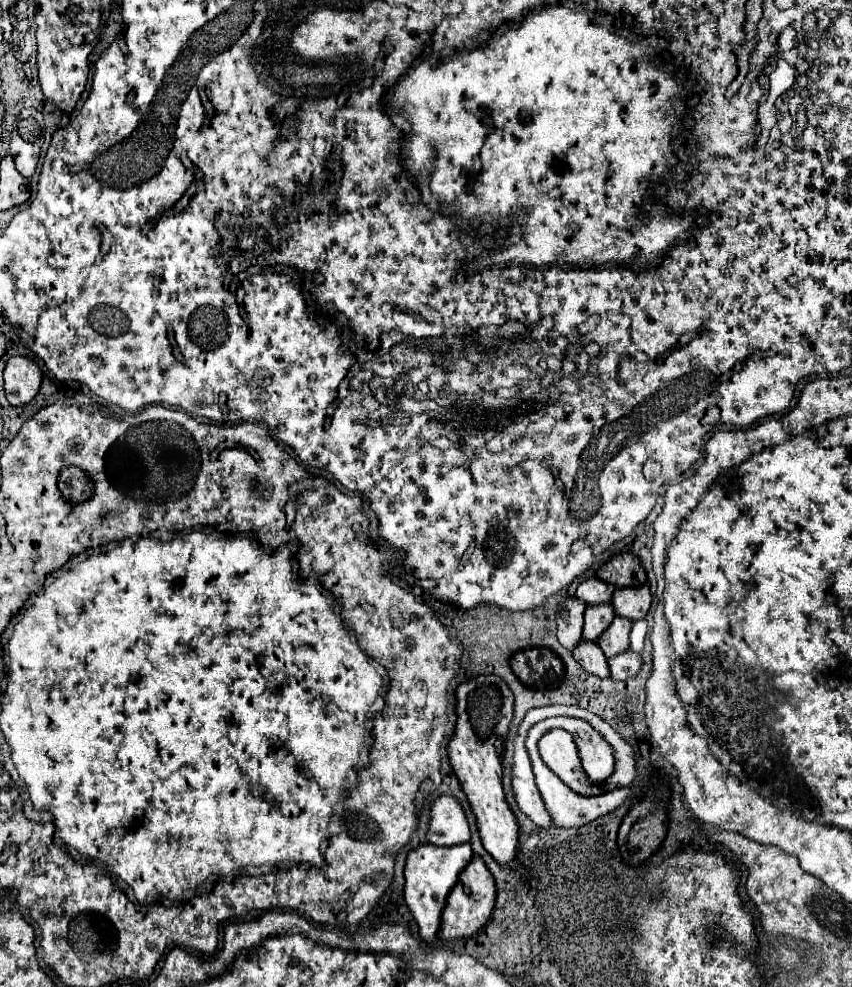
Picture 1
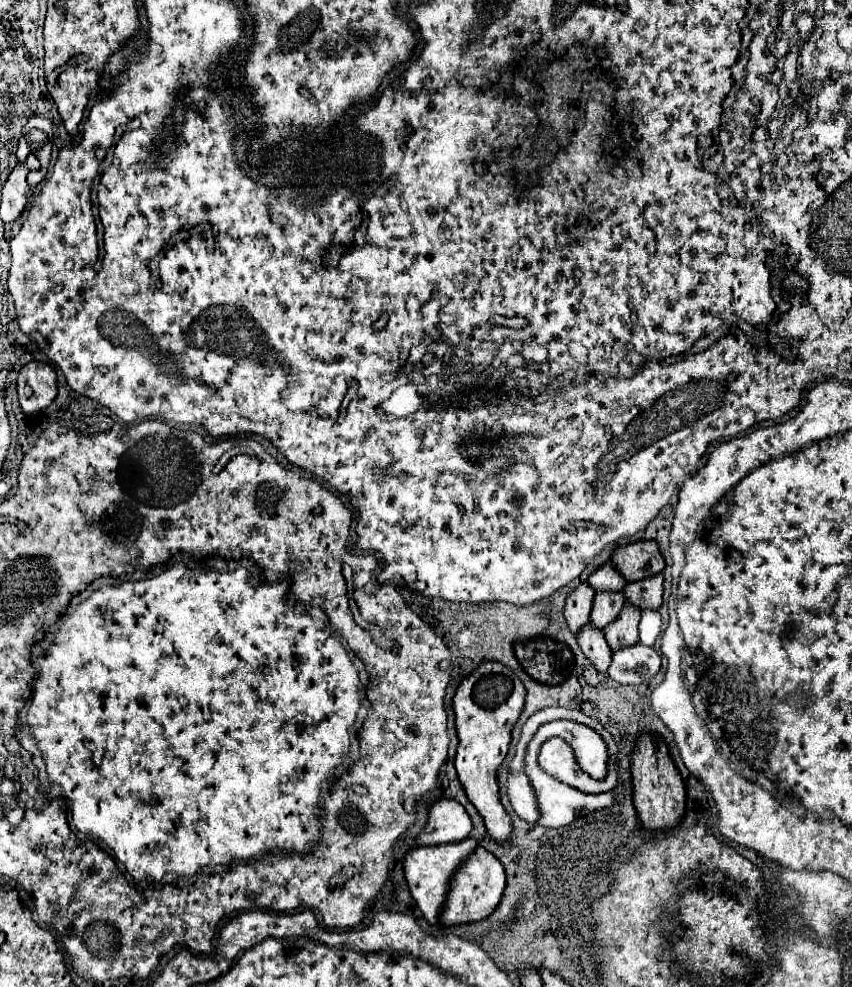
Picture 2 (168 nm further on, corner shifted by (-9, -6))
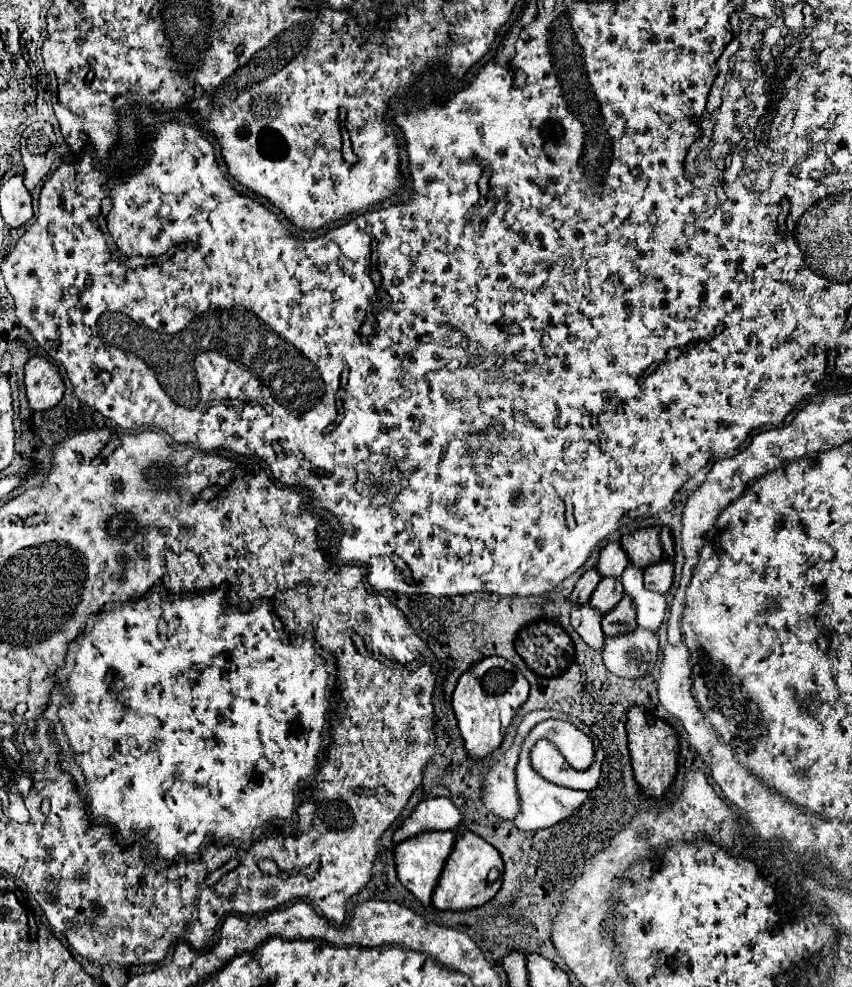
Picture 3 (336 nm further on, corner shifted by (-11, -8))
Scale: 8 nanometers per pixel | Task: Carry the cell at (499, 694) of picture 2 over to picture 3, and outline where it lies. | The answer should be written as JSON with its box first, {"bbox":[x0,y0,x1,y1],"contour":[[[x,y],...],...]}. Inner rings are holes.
{"bbox":[452,657,530,759],"contour":[[[486,657],[472,665],[466,673],[462,673],[452,697],[452,707],[468,755],[482,759],[496,747],[500,747],[506,727],[512,723],[512,717],[516,715],[520,705],[528,699],[528,689],[530,685],[516,669],[516,665],[502,657]]]}

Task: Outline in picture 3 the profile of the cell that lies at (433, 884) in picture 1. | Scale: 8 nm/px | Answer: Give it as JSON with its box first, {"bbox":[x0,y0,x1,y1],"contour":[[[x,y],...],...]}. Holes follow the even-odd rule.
{"bbox":[394,831,456,905],"contour":[[[444,831],[444,833],[422,833],[420,837],[414,837],[412,841],[402,841],[394,847],[394,863],[396,863],[396,873],[398,879],[406,889],[410,889],[422,905],[430,905],[432,891],[438,883],[438,877],[442,873],[442,867],[454,847],[456,833],[454,831]]]}

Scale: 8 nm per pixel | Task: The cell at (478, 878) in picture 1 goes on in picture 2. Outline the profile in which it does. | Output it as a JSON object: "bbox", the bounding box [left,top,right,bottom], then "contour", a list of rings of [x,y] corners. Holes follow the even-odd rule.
{"bbox":[440,847,506,927],"contour":[[[478,847],[464,863],[462,867],[456,871],[452,883],[450,883],[450,893],[446,899],[446,905],[442,909],[440,921],[444,927],[452,927],[452,925],[464,925],[464,923],[474,923],[474,921],[482,921],[486,917],[490,917],[490,913],[494,913],[494,909],[498,907],[502,893],[506,887],[506,875],[504,875],[504,867],[502,863],[484,847]]]}

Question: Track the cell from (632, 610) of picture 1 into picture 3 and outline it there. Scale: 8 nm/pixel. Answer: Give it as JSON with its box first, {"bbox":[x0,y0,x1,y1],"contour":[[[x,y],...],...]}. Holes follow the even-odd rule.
{"bbox":[644,561,674,593],"contour":[[[670,561],[648,565],[648,569],[644,569],[644,587],[650,591],[666,593],[672,585],[672,577],[674,577],[674,565]]]}

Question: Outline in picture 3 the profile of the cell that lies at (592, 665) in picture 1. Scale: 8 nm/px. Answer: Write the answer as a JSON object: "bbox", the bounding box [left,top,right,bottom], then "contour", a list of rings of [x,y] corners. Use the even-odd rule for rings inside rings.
{"bbox":[570,603,604,651],"contour":[[[590,603],[572,607],[572,617],[570,617],[572,627],[596,651],[602,651],[604,647],[604,633],[602,633],[600,619],[602,619],[602,613],[596,613],[596,609],[592,609]]]}

